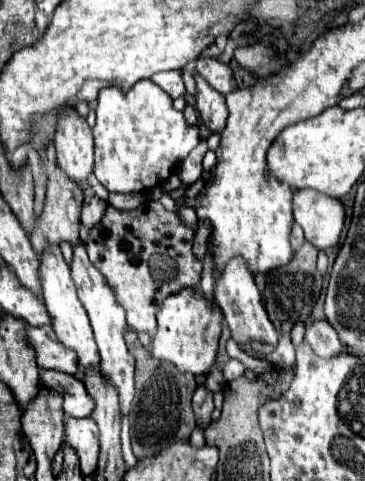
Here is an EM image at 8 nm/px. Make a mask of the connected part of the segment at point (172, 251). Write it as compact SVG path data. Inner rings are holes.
M148 201L146 205L140 205L130 211L118 211L114 207L108 207L102 221L90 229L90 235L86 239L88 257L96 265L96 269L106 277L108 285L112 287L118 303L126 309L126 321L134 331L156 331L156 311L160 309L162 301L180 291L182 287L198 285L200 273L202 273L202 261L192 253L192 239L194 231L190 225L184 225L178 211L166 211L160 201Z

